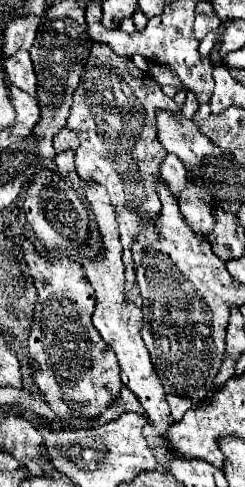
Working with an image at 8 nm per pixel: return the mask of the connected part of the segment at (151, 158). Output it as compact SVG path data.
M95 43L73 95L67 127L73 129L81 141L75 151L79 177L101 183L115 207L123 245L123 263L127 269L127 289L135 283L135 267L131 259L131 243L135 233L143 219L149 223L149 217L161 211L157 197L157 175L167 153L157 141L157 109L181 115L175 101L163 95L161 87L153 77L149 77L149 73L141 71L129 57L119 57L107 45Z

